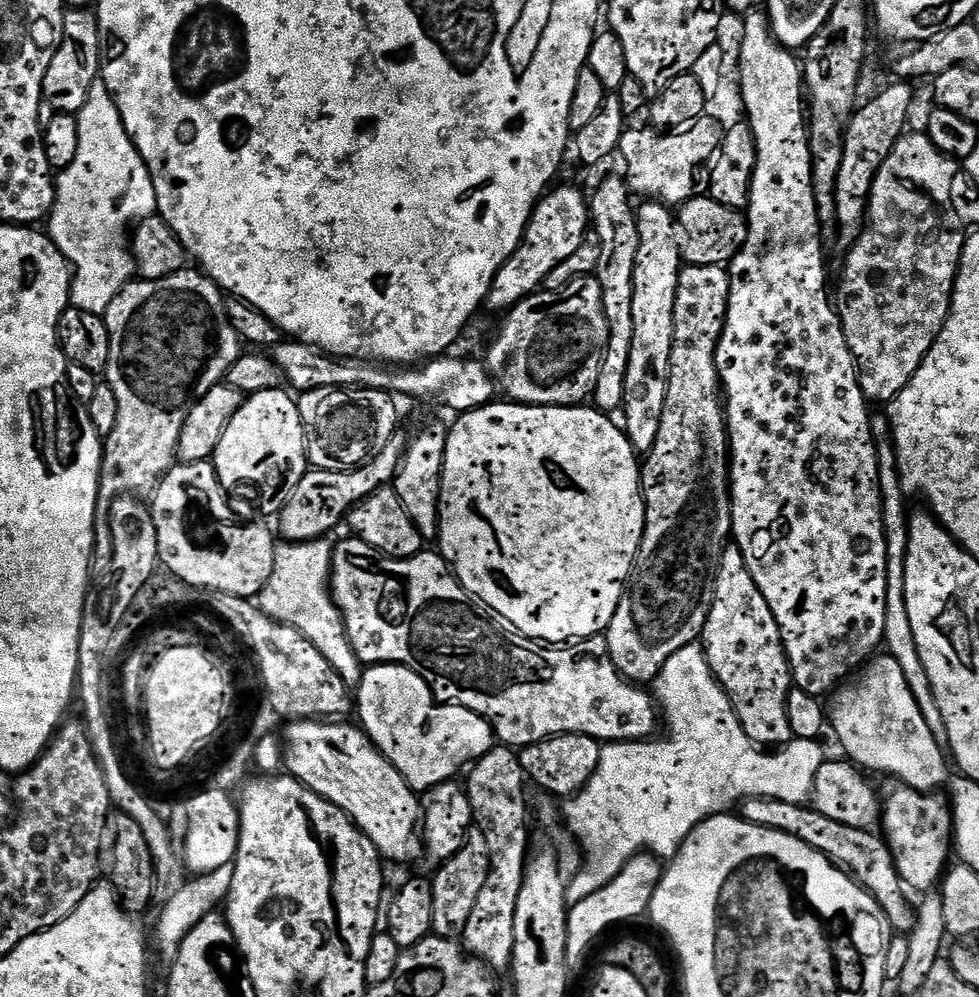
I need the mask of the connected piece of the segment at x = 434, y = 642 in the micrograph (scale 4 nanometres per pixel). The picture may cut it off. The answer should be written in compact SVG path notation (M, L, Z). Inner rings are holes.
M347 538L332 549L332 600L339 606L344 619L350 644L354 654L360 659L361 664L371 666L373 664L403 664L406 668L413 668L429 686L432 687L432 695L441 704L461 704L480 716L486 716L492 724L495 739L501 745L513 750L527 748L529 744L536 744L551 736L561 736L567 732L586 734L590 738L601 742L623 742L626 740L647 740L653 735L658 724L658 704L651 695L648 696L643 687L637 686L621 676L610 658L608 641L603 635L592 636L589 640L581 640L571 646L545 646L541 641L531 640L529 636L523 636L517 632L506 618L502 618L497 612L486 607L476 596L471 596L459 580L456 579L449 563L436 550L425 550L417 556L411 556L409 560L396 560L392 556L382 554L374 546L355 538Z

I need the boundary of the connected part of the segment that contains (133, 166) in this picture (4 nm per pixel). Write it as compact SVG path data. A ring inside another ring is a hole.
M103 82L90 86L88 100L82 110L75 113L75 118L78 122L78 154L74 154L74 162L70 162L70 166L66 166L55 177L54 220L64 228L51 229L50 235L60 253L68 259L74 269L71 307L81 308L98 316L106 311L110 302L114 302L120 291L134 279L136 261L132 259L130 229L141 220L157 215L156 195L146 162L134 146L122 122L118 106Z

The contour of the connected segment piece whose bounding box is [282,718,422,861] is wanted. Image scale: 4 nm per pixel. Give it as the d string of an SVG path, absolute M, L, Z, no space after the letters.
M324 718L293 719L282 735L282 764L287 775L302 781L307 788L314 790L322 798L338 806L353 824L364 832L381 857L388 860L404 860L408 856L408 847L412 844L412 835L418 832L418 817L422 804L417 793L402 778L402 774L386 759L370 739L369 733L361 730L355 723L329 722Z

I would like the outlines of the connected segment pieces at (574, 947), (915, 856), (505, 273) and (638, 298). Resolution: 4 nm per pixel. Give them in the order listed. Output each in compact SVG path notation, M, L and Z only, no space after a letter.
M636 854L624 866L625 868L616 877L613 875L603 886L571 905L568 914L569 961L576 962L576 960L582 959L584 951L611 924L616 924L619 920L632 920L639 912L647 913L649 911L652 902L652 891L655 890L658 881L662 879L661 861L652 854Z
M896 786L882 800L883 839L892 851L892 860L896 863L901 880L909 889L917 888L920 894L935 889L941 883L950 864L948 852L950 856L954 848L952 809L949 801L938 795L935 791L919 792L905 786Z
M553 187L536 205L528 228L524 231L522 242L512 257L504 263L488 292L487 307L503 313L511 310L520 300L525 300L543 285L544 279L560 265L578 246L582 246L585 236L590 231L590 200L576 188Z
M663 202L644 203L648 204L639 205L636 214L640 241L634 270L634 342L630 342L630 366L626 370L626 394L622 409L622 427L628 433L628 441L640 454L646 454L654 446L658 438L658 426L662 426L670 378L670 354L674 343L674 302L678 298L682 267L682 240L678 235L678 220L673 209Z

